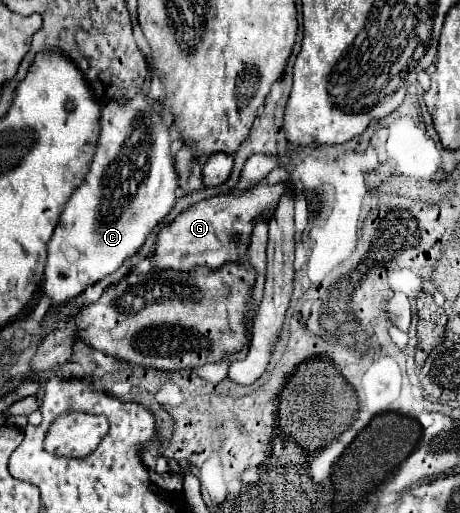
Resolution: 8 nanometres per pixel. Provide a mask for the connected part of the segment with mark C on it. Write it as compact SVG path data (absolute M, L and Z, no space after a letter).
M143 91L133 101L101 107L101 131L91 169L67 201L61 223L47 243L49 255L41 291L51 299L51 309L57 311L69 299L119 269L171 211L179 185L169 151L169 129L159 115L161 103L147 103Z

